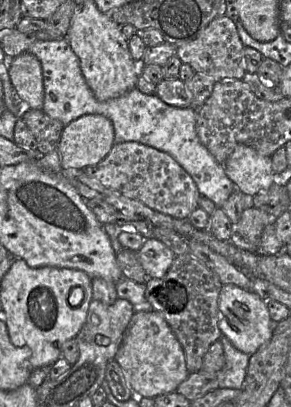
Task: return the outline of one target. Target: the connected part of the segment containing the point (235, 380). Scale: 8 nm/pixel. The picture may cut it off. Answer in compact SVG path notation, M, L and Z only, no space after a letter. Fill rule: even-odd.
M222 335L218 340L223 346L225 364L217 374L218 388L242 389L250 356L237 350Z

